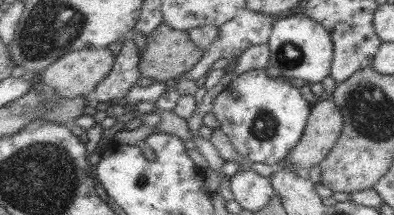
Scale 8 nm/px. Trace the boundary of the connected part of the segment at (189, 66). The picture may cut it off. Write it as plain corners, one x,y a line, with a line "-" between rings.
162,23
154,30
154,34
147,39
145,50
140,52
141,76
158,81
172,81
191,71
204,55
205,52
202,51
202,47
190,38
189,31
176,30
168,23

